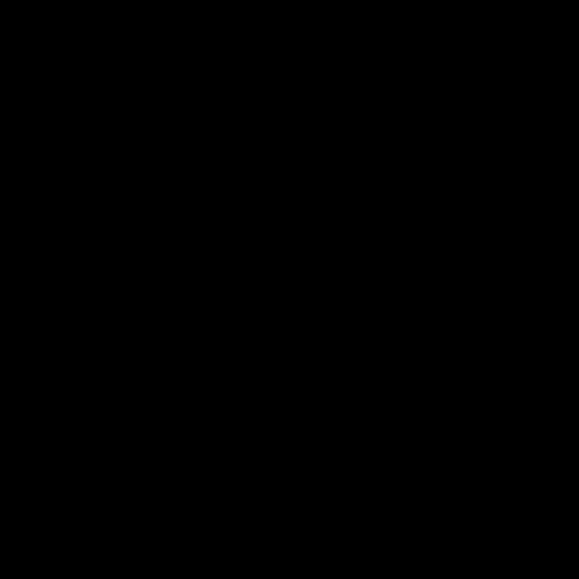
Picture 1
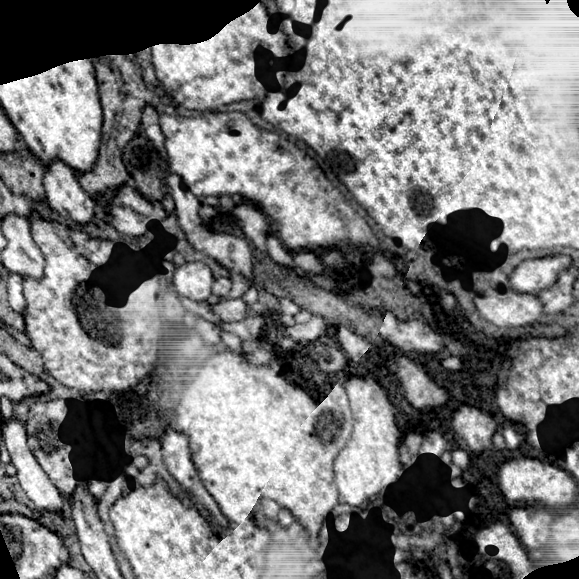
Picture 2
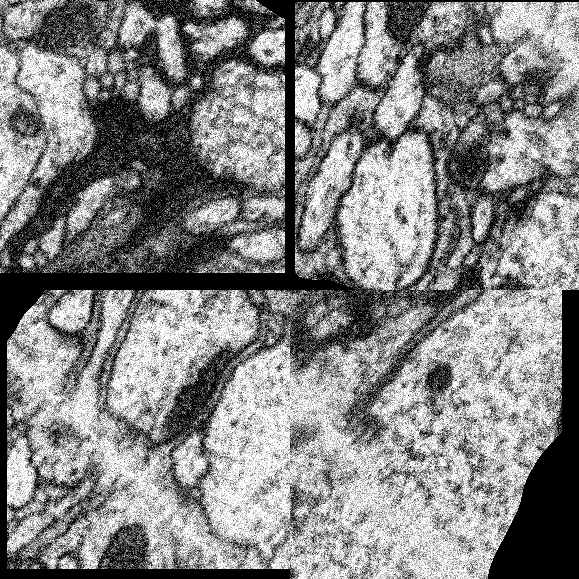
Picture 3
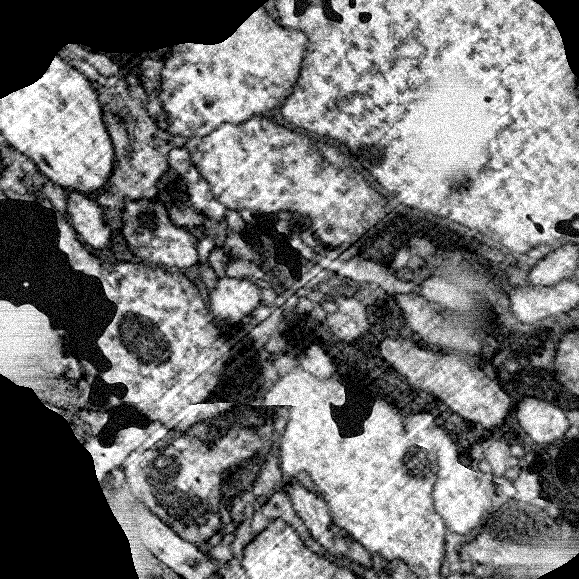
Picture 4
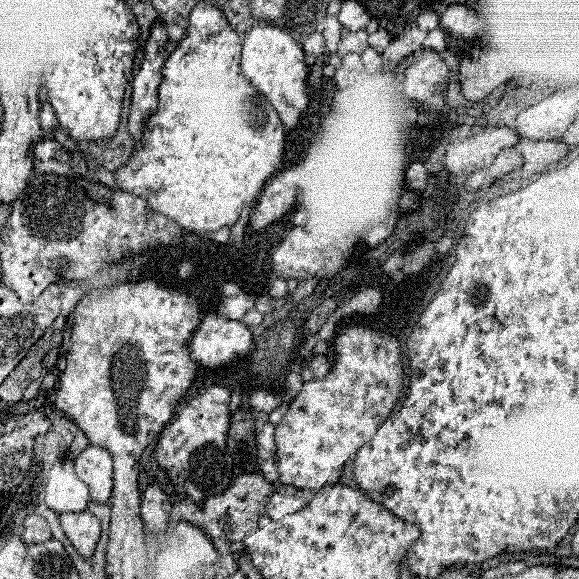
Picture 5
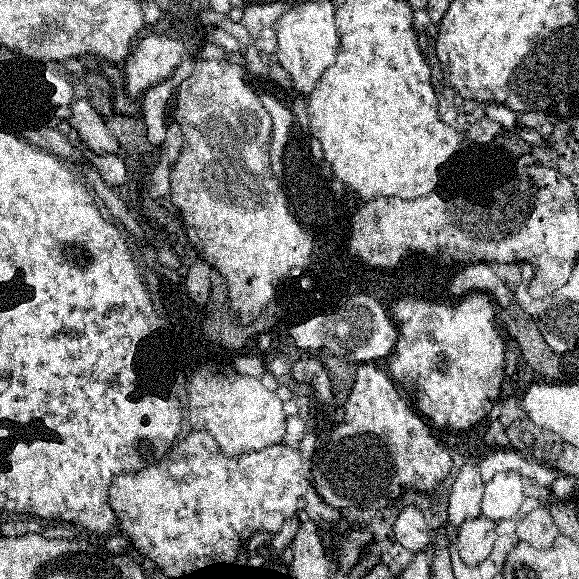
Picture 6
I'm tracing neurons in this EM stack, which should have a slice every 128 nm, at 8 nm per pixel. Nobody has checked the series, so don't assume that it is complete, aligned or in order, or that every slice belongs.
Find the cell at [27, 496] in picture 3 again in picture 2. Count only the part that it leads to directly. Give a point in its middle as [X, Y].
[43, 495]

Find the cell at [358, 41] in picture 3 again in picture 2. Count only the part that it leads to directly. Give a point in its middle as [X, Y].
[21, 255]

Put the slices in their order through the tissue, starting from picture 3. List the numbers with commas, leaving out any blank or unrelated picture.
3, 2, 4, 5, 6

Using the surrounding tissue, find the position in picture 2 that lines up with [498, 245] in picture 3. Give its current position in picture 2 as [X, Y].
[156, 61]

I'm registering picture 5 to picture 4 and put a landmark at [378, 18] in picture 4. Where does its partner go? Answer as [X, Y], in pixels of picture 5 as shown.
[480, 501]

